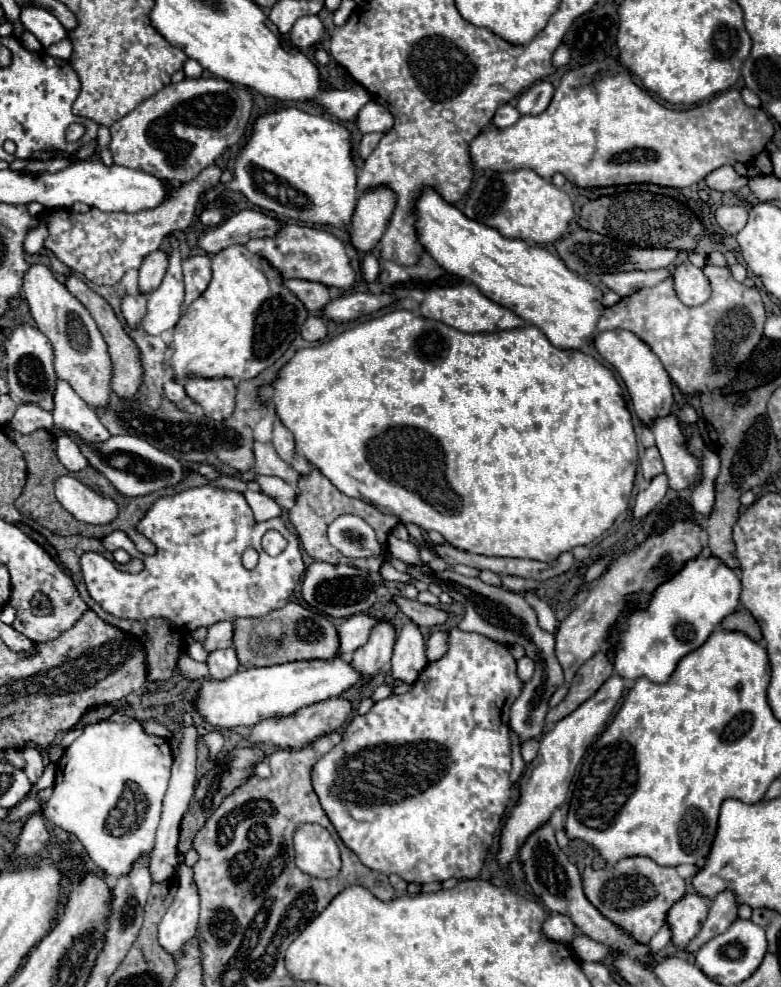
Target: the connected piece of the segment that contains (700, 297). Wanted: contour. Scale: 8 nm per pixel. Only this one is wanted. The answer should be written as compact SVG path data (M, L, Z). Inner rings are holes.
M680 262L674 272L674 290L686 306L700 306L710 296L710 282L692 262Z

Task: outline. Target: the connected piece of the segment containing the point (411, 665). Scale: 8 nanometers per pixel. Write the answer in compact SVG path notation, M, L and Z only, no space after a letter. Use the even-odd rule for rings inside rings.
M410 620L402 626L392 656L392 676L402 682L416 682L420 672L426 668L426 652L424 652L424 636L420 628Z

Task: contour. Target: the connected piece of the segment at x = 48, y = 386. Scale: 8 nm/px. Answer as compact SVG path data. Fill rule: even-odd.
M24 324L18 326L6 342L6 364L8 364L8 388L16 404L36 404L48 412L54 408L54 350L50 340L36 328Z

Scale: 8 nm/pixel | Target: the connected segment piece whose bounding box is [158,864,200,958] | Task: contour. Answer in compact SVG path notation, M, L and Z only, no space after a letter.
M180 864L174 900L158 926L160 944L174 958L180 958L182 946L194 936L194 928L198 926L198 914L200 914L200 900L198 900L198 888L194 888L194 872L190 866Z

